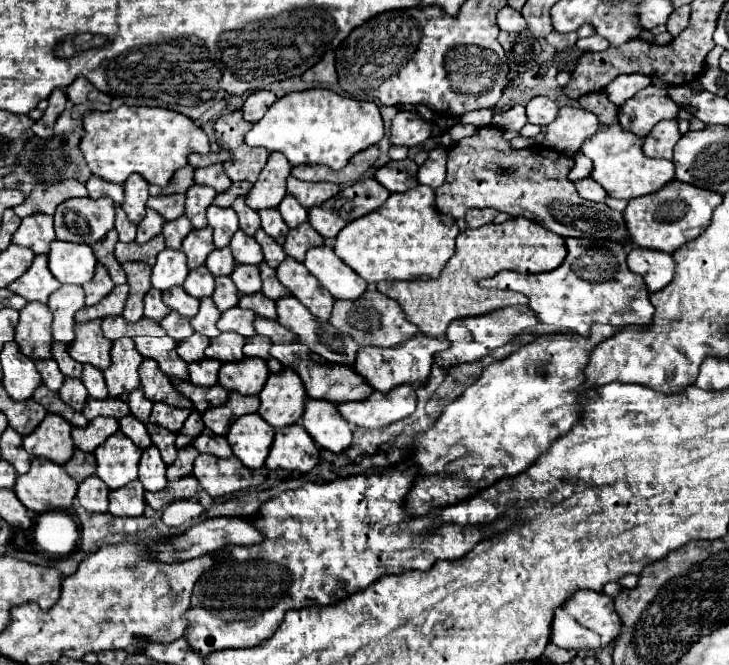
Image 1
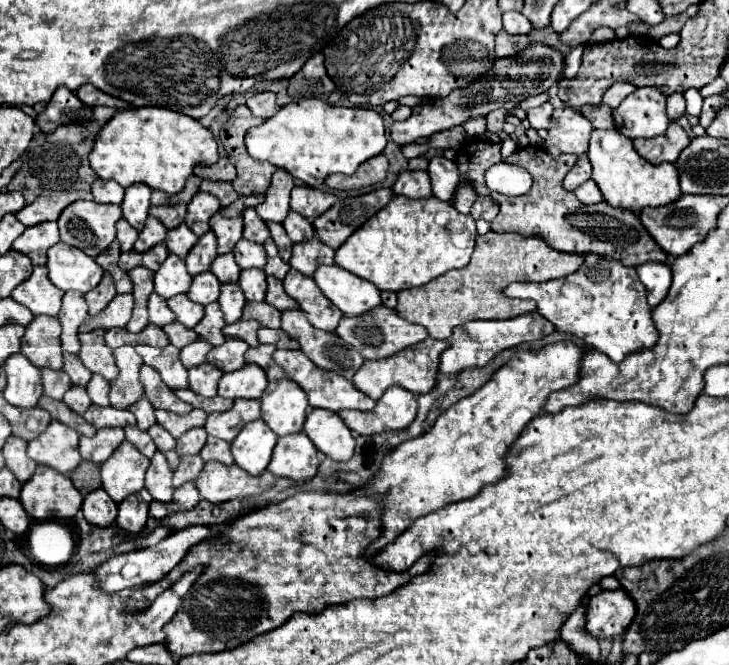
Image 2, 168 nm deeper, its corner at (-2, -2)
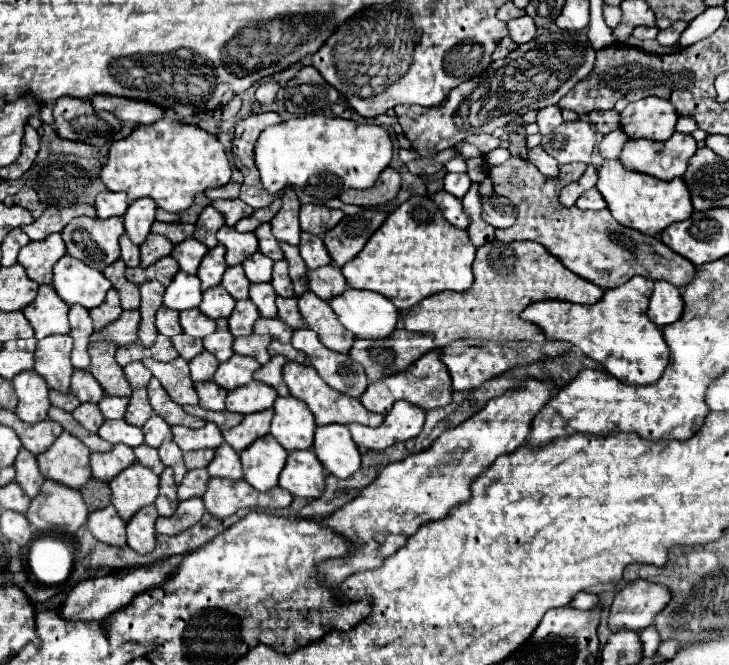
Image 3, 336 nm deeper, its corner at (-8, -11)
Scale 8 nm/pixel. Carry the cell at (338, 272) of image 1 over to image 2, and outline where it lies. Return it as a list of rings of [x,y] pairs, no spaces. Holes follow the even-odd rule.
[[[337,265],[319,267],[313,279],[321,293],[325,293],[325,297],[347,317],[363,315],[381,305],[381,291],[373,283],[355,277]]]

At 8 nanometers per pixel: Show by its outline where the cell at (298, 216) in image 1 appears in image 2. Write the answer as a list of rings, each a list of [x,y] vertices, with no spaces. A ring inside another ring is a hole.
[[[289,213],[287,219],[283,221],[283,227],[287,231],[287,235],[291,237],[293,243],[303,243],[303,241],[309,241],[315,237],[315,229],[313,229],[313,223],[297,213]]]

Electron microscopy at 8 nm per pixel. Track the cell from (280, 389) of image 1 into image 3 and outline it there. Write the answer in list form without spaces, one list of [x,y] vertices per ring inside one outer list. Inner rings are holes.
[[[293,396],[277,398],[273,412],[269,434],[285,450],[303,450],[313,446],[313,430],[317,424],[311,410],[303,406],[301,400],[295,400]]]

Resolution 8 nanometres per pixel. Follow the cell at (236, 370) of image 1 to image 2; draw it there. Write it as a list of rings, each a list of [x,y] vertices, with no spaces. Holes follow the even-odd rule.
[[[245,365],[219,379],[219,395],[227,399],[259,399],[267,387],[267,375],[257,365]]]

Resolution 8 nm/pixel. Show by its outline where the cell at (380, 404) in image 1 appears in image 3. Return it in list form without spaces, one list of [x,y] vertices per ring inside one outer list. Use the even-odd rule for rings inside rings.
[[[399,400],[393,404],[381,426],[367,428],[361,424],[349,424],[349,430],[359,448],[385,450],[387,446],[415,438],[421,432],[423,422],[425,410],[415,408],[415,404],[407,404],[405,400]]]

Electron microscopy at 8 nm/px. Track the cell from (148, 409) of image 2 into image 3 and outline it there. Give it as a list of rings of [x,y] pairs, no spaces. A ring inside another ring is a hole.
[[[153,414],[147,424],[143,424],[143,432],[145,432],[145,444],[159,448],[159,444],[163,440],[171,440],[171,428],[165,420],[161,420],[157,414]]]

